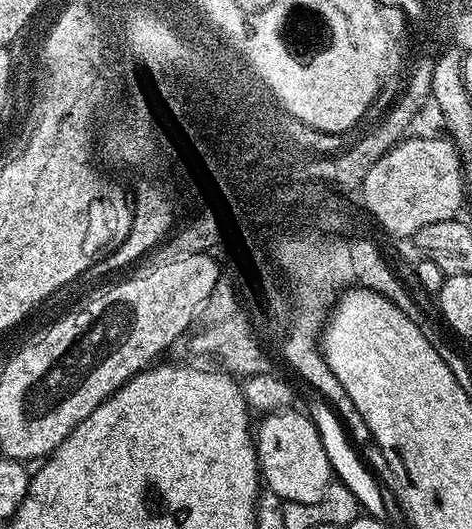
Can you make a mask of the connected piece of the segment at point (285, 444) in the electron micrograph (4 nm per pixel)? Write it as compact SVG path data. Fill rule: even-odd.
M295 412L268 413L254 430L255 453L259 456L261 481L284 503L317 503L333 484L333 474L317 427L306 412Z

